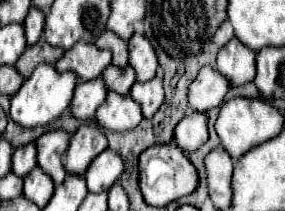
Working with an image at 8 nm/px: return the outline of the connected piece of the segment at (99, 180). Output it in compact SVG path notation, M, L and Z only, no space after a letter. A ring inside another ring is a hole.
M104 150L102 154L98 154L92 160L84 178L86 178L86 184L88 184L90 192L108 192L108 188L114 182L118 182L122 172L124 172L122 156L118 156L118 152Z

